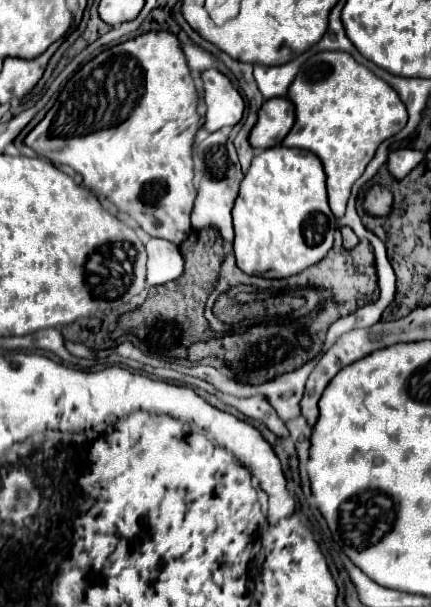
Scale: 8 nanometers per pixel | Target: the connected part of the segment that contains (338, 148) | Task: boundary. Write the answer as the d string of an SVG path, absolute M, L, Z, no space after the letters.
M323 51L307 59L287 97L297 109L297 121L283 145L307 149L321 159L327 173L329 205L341 219L353 183L363 175L377 147L405 127L407 109L395 89L343 51Z

